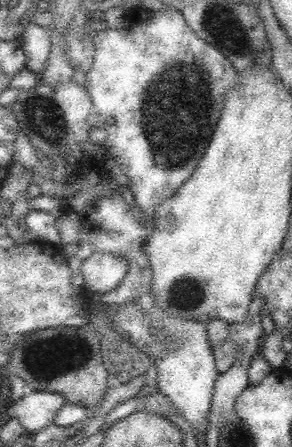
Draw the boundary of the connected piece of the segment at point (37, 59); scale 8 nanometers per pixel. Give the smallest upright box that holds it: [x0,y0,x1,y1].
[21,23,51,75]

